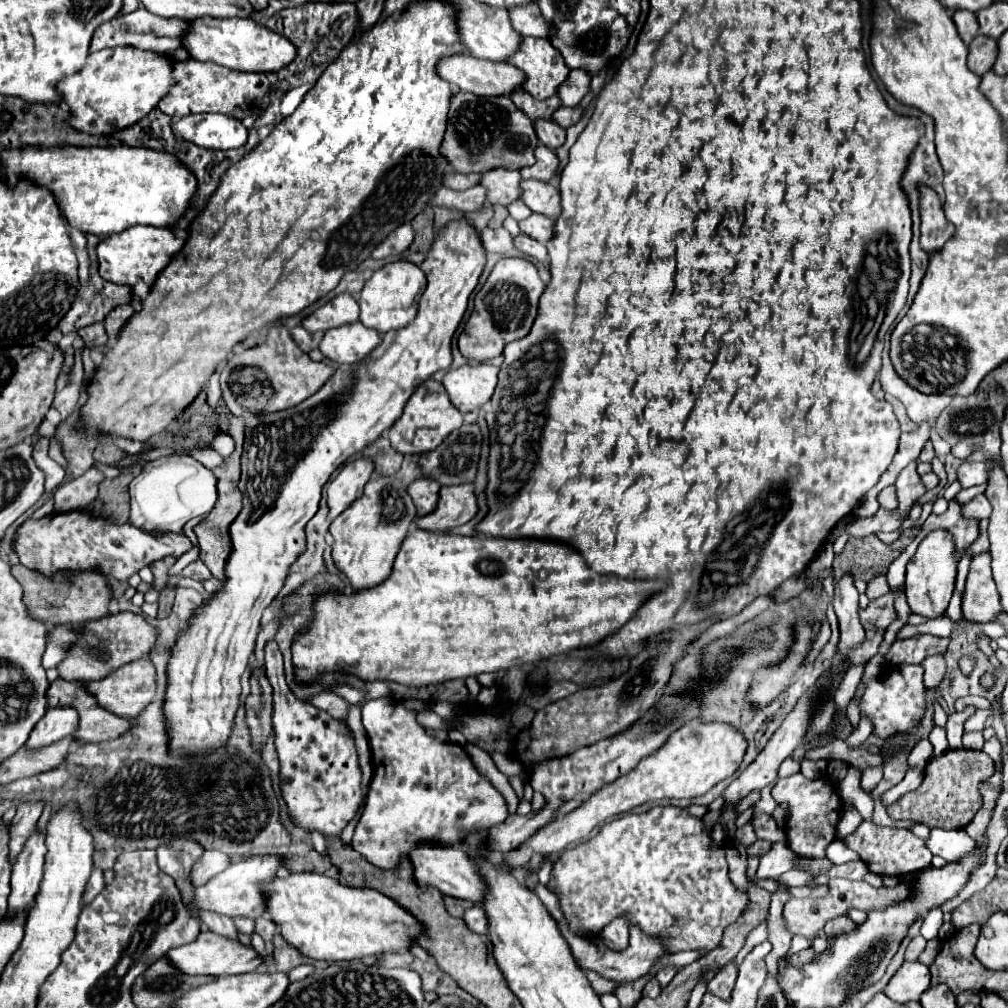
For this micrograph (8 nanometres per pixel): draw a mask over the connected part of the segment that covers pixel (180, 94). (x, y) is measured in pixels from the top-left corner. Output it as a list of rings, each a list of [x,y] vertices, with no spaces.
[[[195,59],[175,61],[175,83],[171,91],[159,101],[159,109],[173,117],[181,119],[191,113],[223,113],[235,119],[247,115],[261,115],[269,105],[269,79],[263,73],[241,73],[215,63],[201,63]]]

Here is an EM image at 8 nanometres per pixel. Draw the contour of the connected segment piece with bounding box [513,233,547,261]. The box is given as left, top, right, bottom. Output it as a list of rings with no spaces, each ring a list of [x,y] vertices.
[[[519,233],[517,237],[513,237],[513,243],[515,243],[515,249],[519,249],[521,253],[525,253],[529,257],[535,257],[539,261],[547,261],[547,249],[545,249],[545,245],[537,243],[535,239]]]

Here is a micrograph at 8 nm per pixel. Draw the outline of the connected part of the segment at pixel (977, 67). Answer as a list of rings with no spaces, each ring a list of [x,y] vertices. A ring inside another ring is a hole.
[[[979,35],[969,45],[969,69],[977,75],[985,75],[993,69],[997,59],[997,41],[993,37]]]

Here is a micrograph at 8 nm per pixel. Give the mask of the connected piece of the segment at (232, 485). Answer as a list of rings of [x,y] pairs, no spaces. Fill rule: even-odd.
[[[229,415],[229,425],[227,425],[227,433],[235,439],[235,451],[225,457],[225,461],[213,469],[215,477],[217,477],[217,489],[219,489],[219,499],[215,503],[215,507],[209,511],[209,515],[205,515],[197,525],[195,525],[195,535],[199,539],[199,557],[201,561],[209,567],[209,571],[223,583],[225,575],[225,563],[227,563],[227,555],[231,551],[231,539],[229,539],[229,525],[233,523],[233,519],[239,515],[241,511],[241,491],[237,489],[239,477],[241,477],[241,447],[243,447],[243,435],[245,435],[245,425],[243,419]]]

